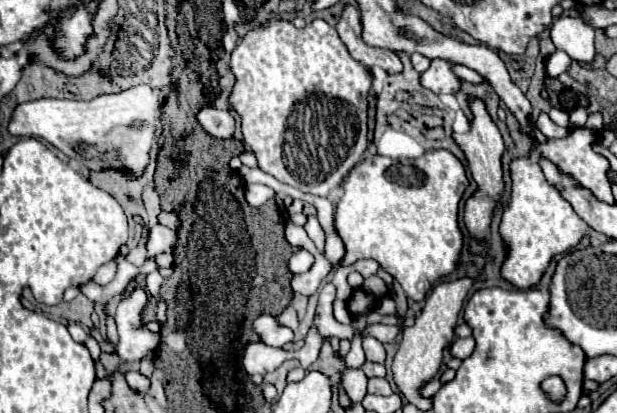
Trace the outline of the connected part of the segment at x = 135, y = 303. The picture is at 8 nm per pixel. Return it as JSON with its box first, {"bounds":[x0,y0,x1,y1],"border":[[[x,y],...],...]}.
{"bounds":[115,289,159,361],"border":[[[135,289],[127,299],[123,299],[117,307],[115,321],[119,329],[119,345],[117,353],[121,361],[143,359],[149,351],[159,345],[159,337],[147,329],[141,329],[141,313],[147,305],[147,293],[143,289]]]}

